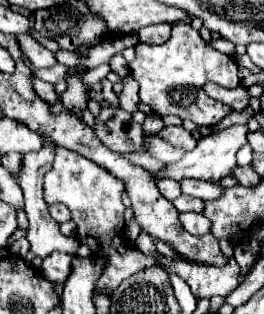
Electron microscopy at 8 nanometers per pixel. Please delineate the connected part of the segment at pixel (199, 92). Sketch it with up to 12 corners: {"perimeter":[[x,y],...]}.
{"perimeter":[[187,21],[137,43],[129,71],[153,113],[213,127],[231,107],[207,81],[241,85],[233,57]]}

